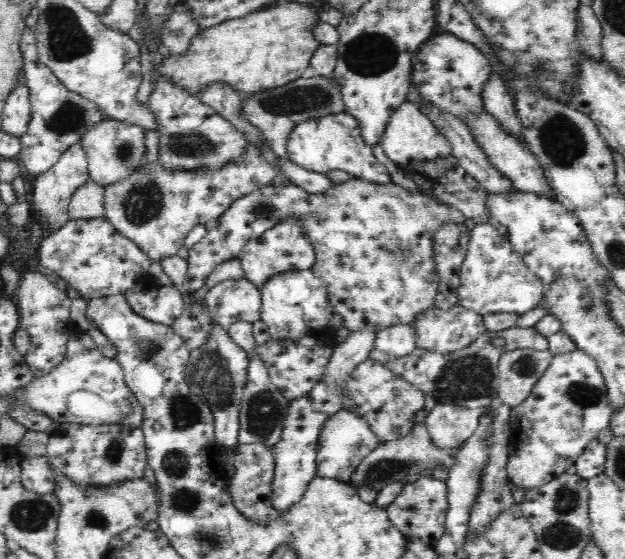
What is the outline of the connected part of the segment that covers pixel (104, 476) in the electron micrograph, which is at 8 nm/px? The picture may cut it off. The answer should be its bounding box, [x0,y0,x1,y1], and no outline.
[45,423,148,487]

